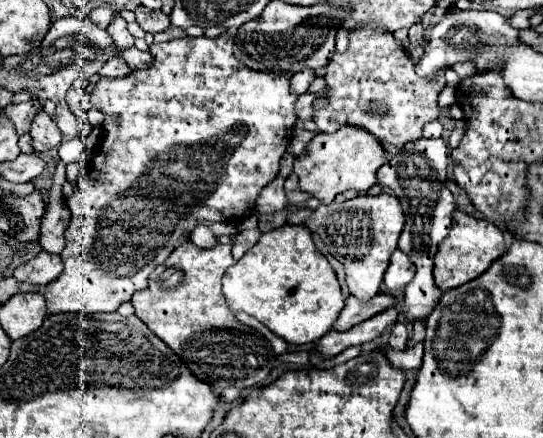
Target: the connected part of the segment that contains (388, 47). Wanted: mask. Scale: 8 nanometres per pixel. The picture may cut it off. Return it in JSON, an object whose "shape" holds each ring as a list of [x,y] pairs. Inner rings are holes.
{"shape":[[[365,24],[353,28],[349,48],[343,54],[333,54],[325,80],[331,92],[329,106],[313,112],[319,132],[335,132],[345,122],[361,126],[379,138],[389,156],[395,156],[407,142],[421,138],[423,124],[439,118],[437,94],[445,86],[443,70],[429,78],[417,76],[405,48],[382,26]]]}

